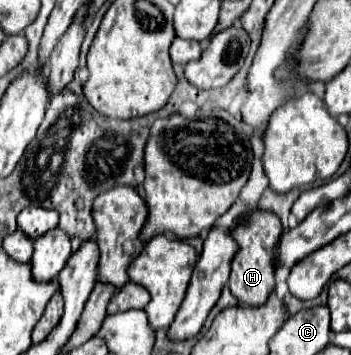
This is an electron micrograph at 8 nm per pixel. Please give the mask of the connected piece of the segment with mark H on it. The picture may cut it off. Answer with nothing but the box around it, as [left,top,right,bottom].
[228,210,284,306]

